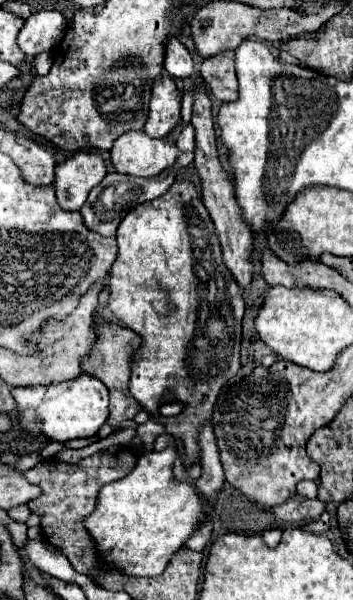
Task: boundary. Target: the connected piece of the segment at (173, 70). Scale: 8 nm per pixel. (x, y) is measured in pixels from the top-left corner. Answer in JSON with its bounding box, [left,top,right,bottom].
[163,38,193,78]

